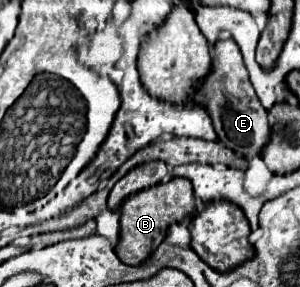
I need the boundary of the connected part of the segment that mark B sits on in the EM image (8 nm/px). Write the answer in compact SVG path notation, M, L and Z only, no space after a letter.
M172 177L168 183L158 183L126 197L120 205L120 239L114 247L120 261L128 265L138 265L150 255L150 249L166 237L166 229L174 221L182 221L196 211L192 185L184 177Z

